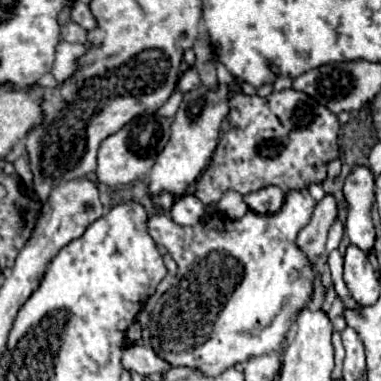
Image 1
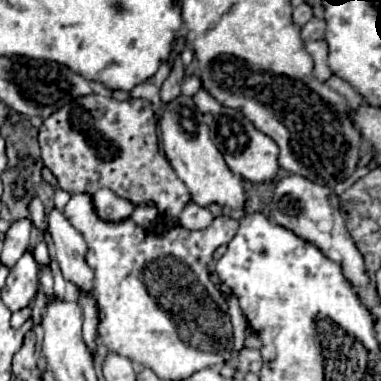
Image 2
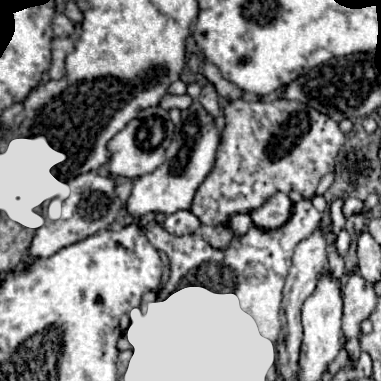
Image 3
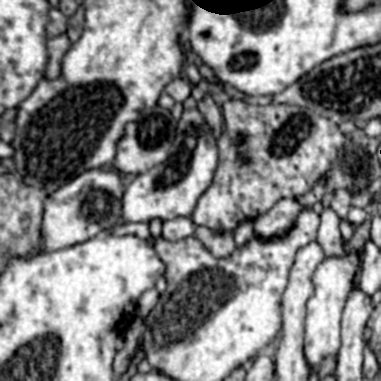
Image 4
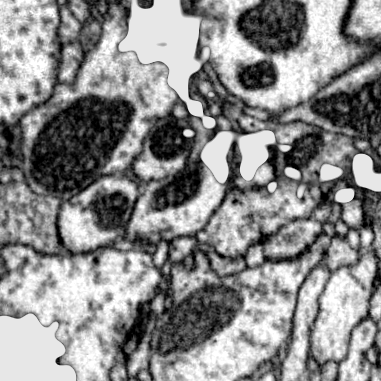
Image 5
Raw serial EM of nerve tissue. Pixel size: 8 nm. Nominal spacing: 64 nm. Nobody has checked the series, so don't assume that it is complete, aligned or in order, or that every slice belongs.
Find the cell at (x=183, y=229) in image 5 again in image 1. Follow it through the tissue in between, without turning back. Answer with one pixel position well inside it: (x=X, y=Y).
(x=194, y=136)

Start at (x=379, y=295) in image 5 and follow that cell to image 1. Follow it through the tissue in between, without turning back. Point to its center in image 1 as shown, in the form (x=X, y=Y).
(x=359, y=189)

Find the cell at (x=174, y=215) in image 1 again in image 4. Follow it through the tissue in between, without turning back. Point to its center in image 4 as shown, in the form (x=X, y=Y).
(x=175, y=230)

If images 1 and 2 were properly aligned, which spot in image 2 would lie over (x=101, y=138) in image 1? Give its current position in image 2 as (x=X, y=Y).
(x=279, y=138)

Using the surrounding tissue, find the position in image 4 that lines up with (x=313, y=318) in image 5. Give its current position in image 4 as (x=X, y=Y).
(x=306, y=302)

